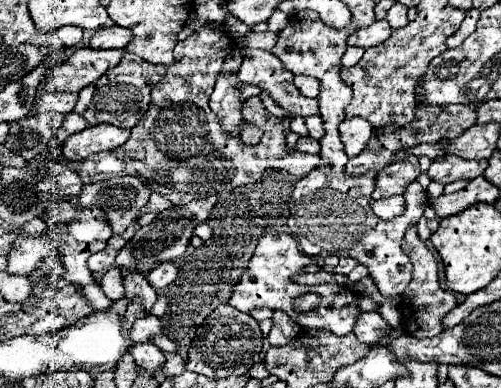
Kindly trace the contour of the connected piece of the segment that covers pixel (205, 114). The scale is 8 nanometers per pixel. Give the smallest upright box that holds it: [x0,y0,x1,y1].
[80,29,318,205]

